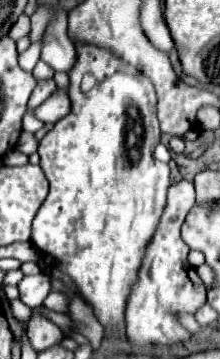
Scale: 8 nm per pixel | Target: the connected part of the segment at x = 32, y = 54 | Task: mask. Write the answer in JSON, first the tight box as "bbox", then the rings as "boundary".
{"bbox":[19,41,41,71],"boundary":[[[41,41],[29,45],[29,49],[19,55],[19,65],[21,65],[25,71],[31,71],[33,65],[39,61],[39,51],[41,51]]]}

